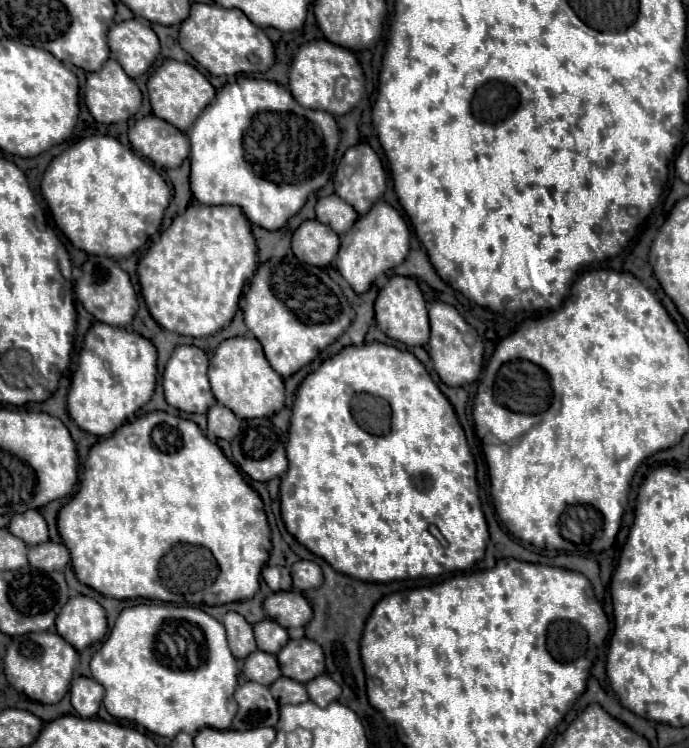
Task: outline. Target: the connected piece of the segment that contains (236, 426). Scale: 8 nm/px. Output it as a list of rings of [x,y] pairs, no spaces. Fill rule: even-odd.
[[[214,404],[210,410],[208,410],[208,438],[210,440],[218,440],[218,438],[224,438],[224,440],[232,440],[238,430],[240,430],[240,418],[226,406],[222,404]]]

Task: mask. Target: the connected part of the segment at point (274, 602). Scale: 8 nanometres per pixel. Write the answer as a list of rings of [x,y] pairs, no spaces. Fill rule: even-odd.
[[[274,592],[264,600],[266,614],[280,626],[304,626],[312,618],[312,608],[300,592]]]

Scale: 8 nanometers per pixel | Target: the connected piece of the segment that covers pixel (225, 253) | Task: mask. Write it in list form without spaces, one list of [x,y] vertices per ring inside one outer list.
[[[194,200],[186,212],[174,216],[172,224],[160,234],[160,238],[150,244],[146,256],[138,262],[138,278],[146,306],[162,328],[184,336],[204,338],[230,324],[238,310],[242,288],[248,278],[252,278],[256,268],[256,240],[252,236],[250,220],[244,216],[244,212],[238,206],[204,206]]]

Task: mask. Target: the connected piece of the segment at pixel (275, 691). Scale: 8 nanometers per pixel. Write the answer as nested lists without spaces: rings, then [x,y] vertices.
[[[278,678],[278,682],[274,682],[270,686],[272,690],[272,696],[278,700],[280,706],[284,704],[300,704],[300,702],[306,702],[308,700],[308,694],[304,690],[302,684],[290,680],[290,678]]]

